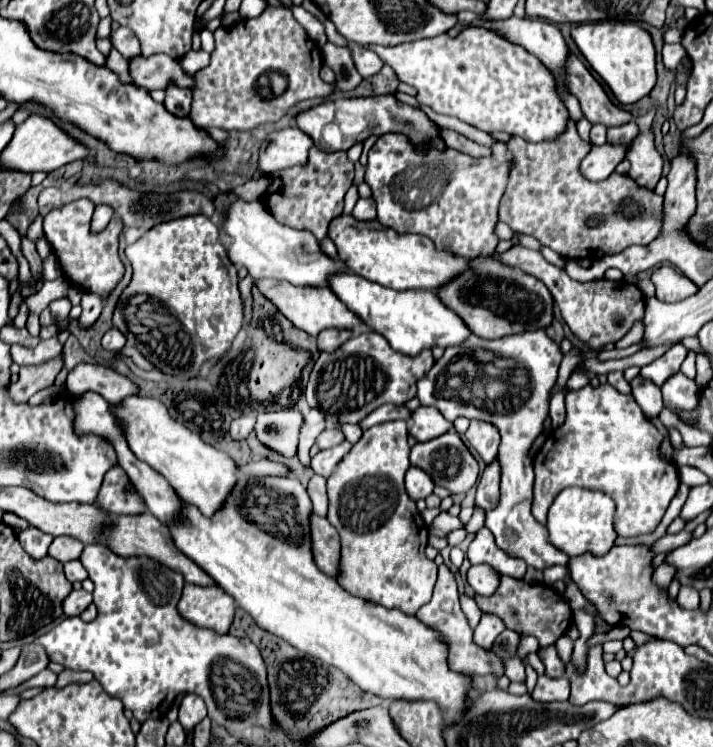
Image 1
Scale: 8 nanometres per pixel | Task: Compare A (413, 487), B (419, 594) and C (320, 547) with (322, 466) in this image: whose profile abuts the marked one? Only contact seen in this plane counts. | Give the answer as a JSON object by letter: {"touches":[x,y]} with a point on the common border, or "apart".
{"A":"apart","B":{"touches":[340,460]},"C":"apart"}

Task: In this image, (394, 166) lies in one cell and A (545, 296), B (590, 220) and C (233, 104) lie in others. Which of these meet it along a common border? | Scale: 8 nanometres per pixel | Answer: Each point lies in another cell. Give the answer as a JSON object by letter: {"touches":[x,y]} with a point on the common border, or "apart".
{"A":{"touches":[480,258]},"B":{"touches":[506,182]},"C":"apart"}

